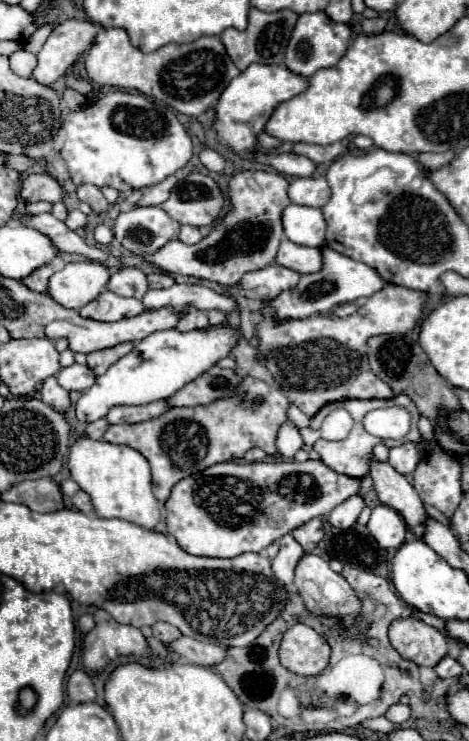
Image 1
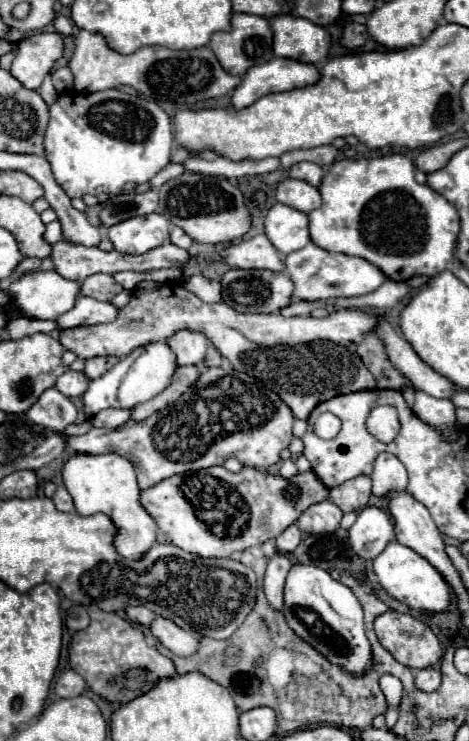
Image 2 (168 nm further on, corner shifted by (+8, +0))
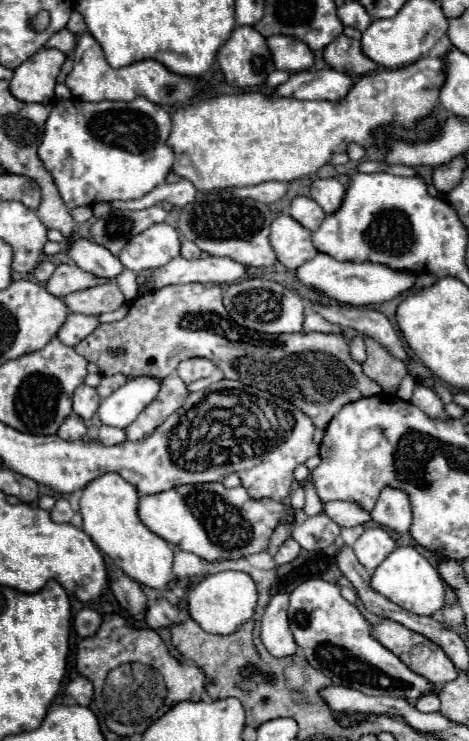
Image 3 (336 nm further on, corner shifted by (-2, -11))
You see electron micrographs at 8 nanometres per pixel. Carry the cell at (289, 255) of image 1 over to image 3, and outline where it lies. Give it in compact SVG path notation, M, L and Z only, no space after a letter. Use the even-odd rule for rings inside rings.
M198 258L198 260L170 260L170 264L152 270L148 284L152 288L162 288L168 284L186 284L186 282L216 282L216 284L234 284L248 274L248 266L232 258Z

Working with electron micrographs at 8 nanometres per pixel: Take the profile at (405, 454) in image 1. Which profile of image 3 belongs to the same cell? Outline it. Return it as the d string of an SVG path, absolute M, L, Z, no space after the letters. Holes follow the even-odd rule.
M386 486L372 510L372 520L396 532L408 532L412 522L412 506L408 494L400 488Z

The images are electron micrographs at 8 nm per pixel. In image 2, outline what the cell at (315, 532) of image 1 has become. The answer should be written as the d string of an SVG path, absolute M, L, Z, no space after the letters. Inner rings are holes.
M290 525L276 537L276 549L284 555L290 555L298 547L300 539L302 539L302 531L296 525Z

